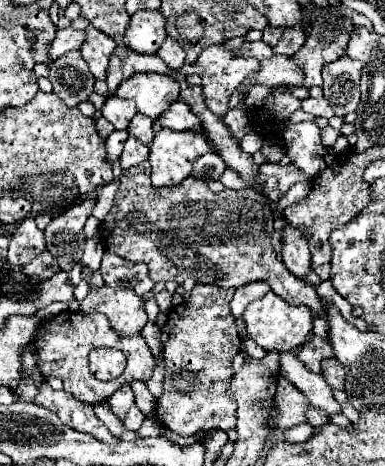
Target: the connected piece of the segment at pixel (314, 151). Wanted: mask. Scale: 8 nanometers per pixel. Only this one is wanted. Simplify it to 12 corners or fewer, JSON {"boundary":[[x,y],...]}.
{"boundary":[[292,124],[282,132],[290,160],[310,178],[326,168],[320,128]]}

